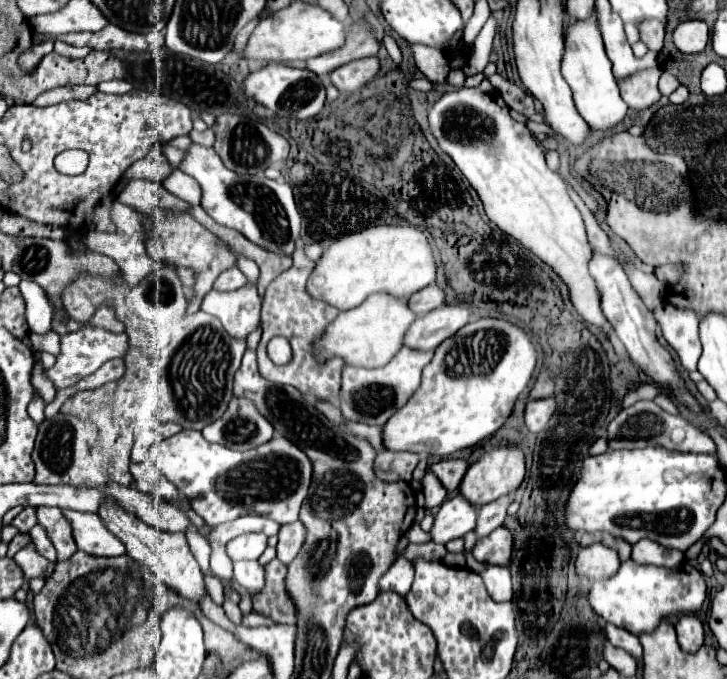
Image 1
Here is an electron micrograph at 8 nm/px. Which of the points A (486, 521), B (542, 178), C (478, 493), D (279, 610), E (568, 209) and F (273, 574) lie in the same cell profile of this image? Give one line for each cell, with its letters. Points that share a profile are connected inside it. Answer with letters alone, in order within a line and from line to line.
A
B E
C
D F

